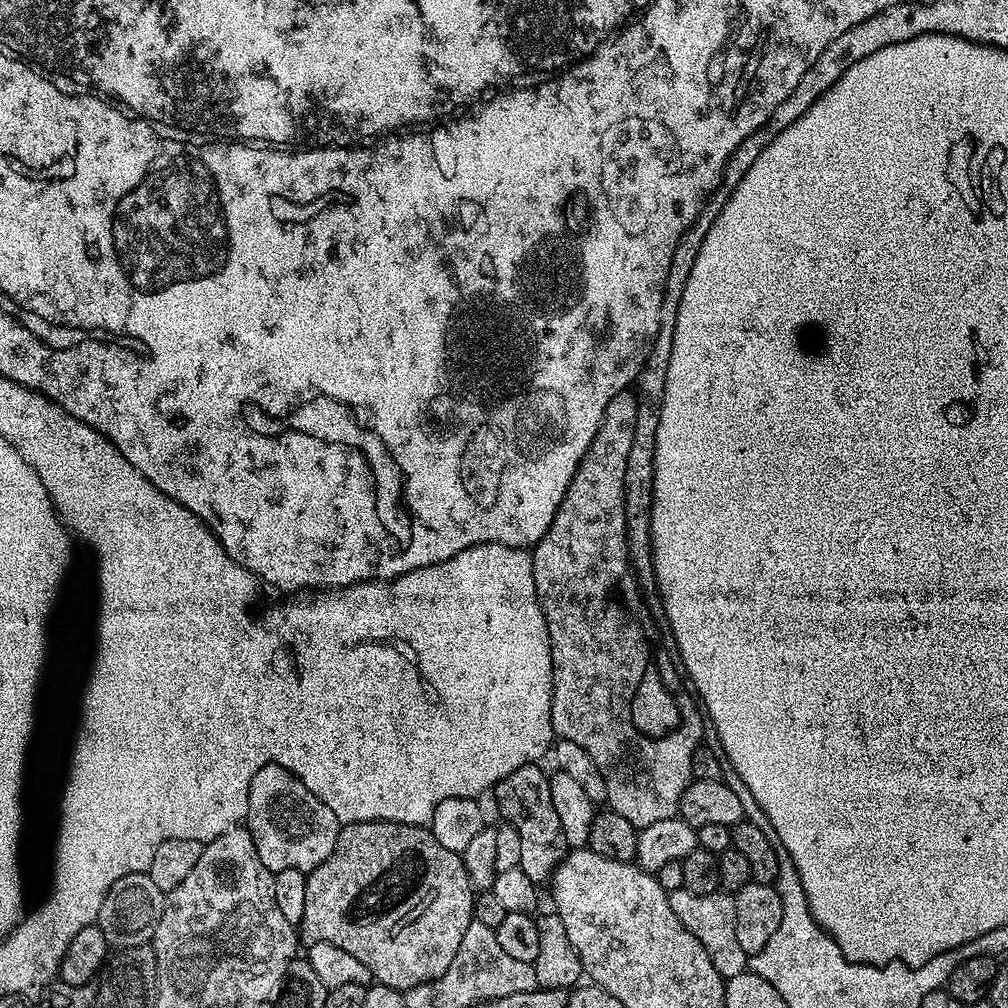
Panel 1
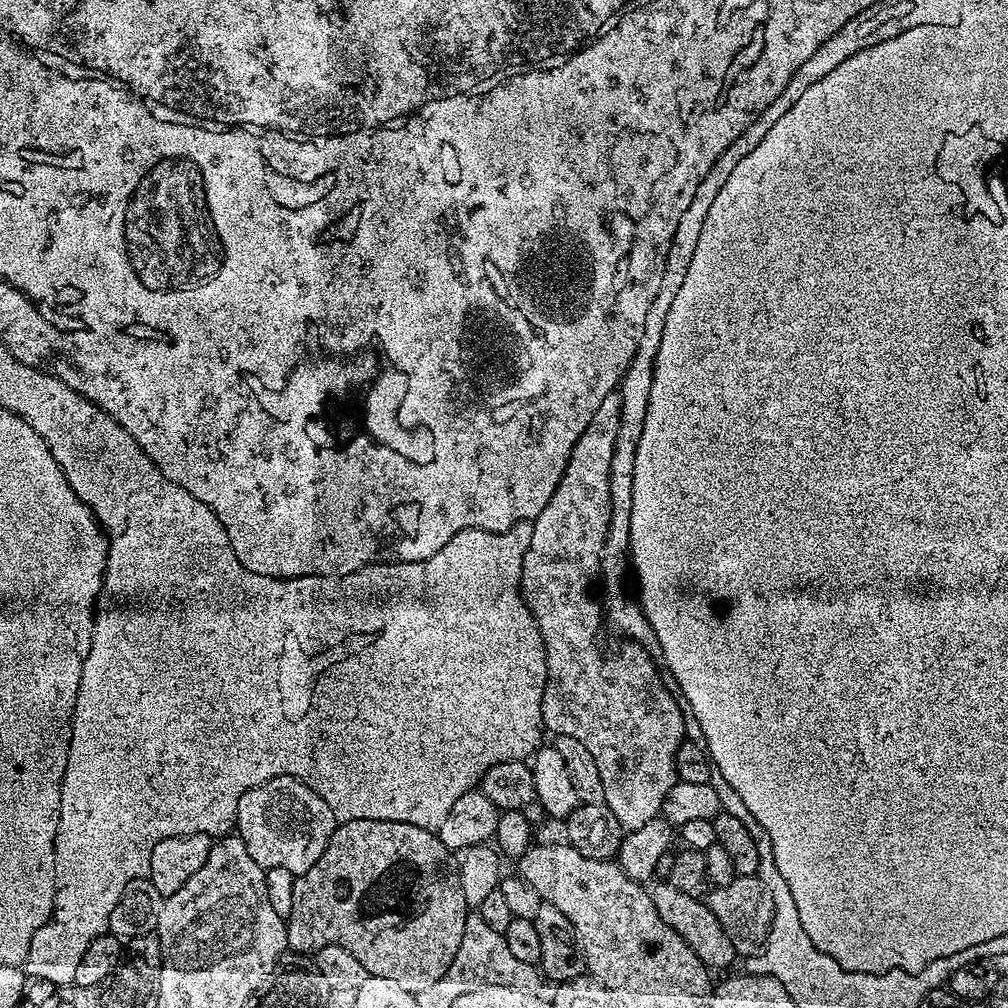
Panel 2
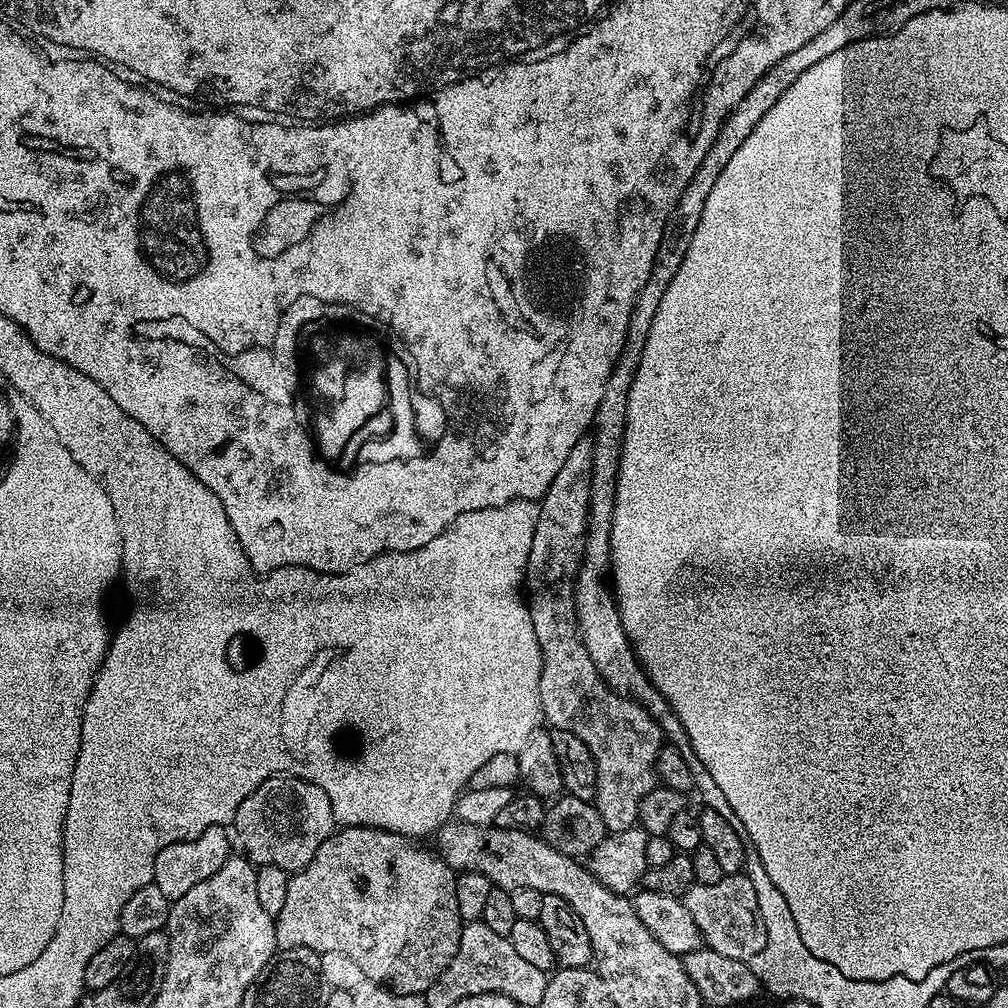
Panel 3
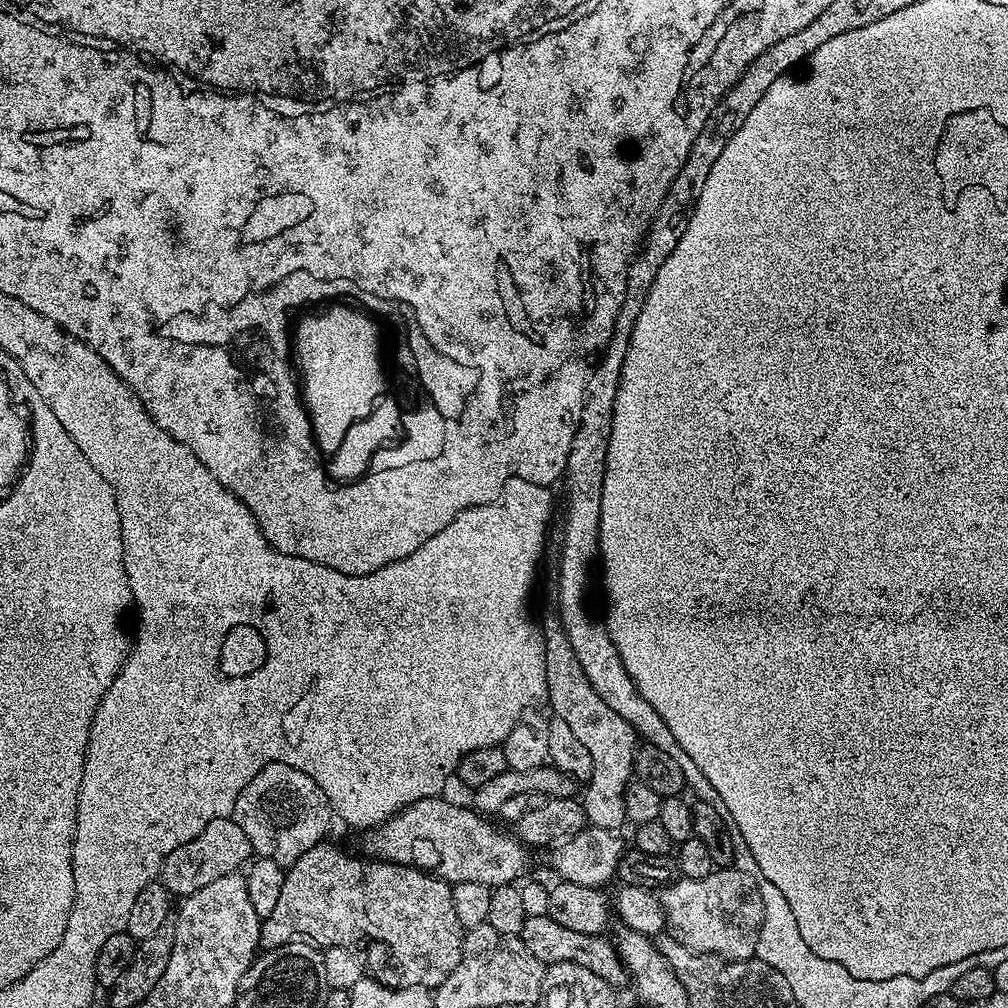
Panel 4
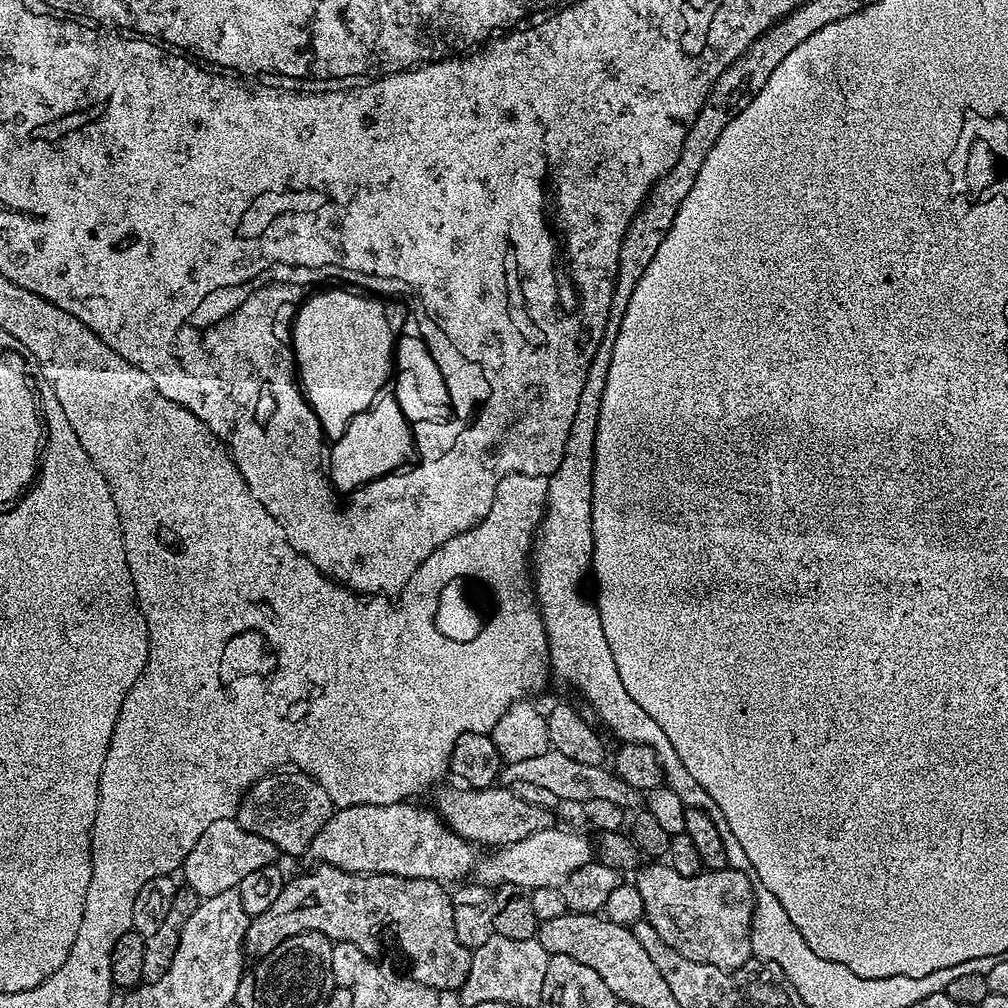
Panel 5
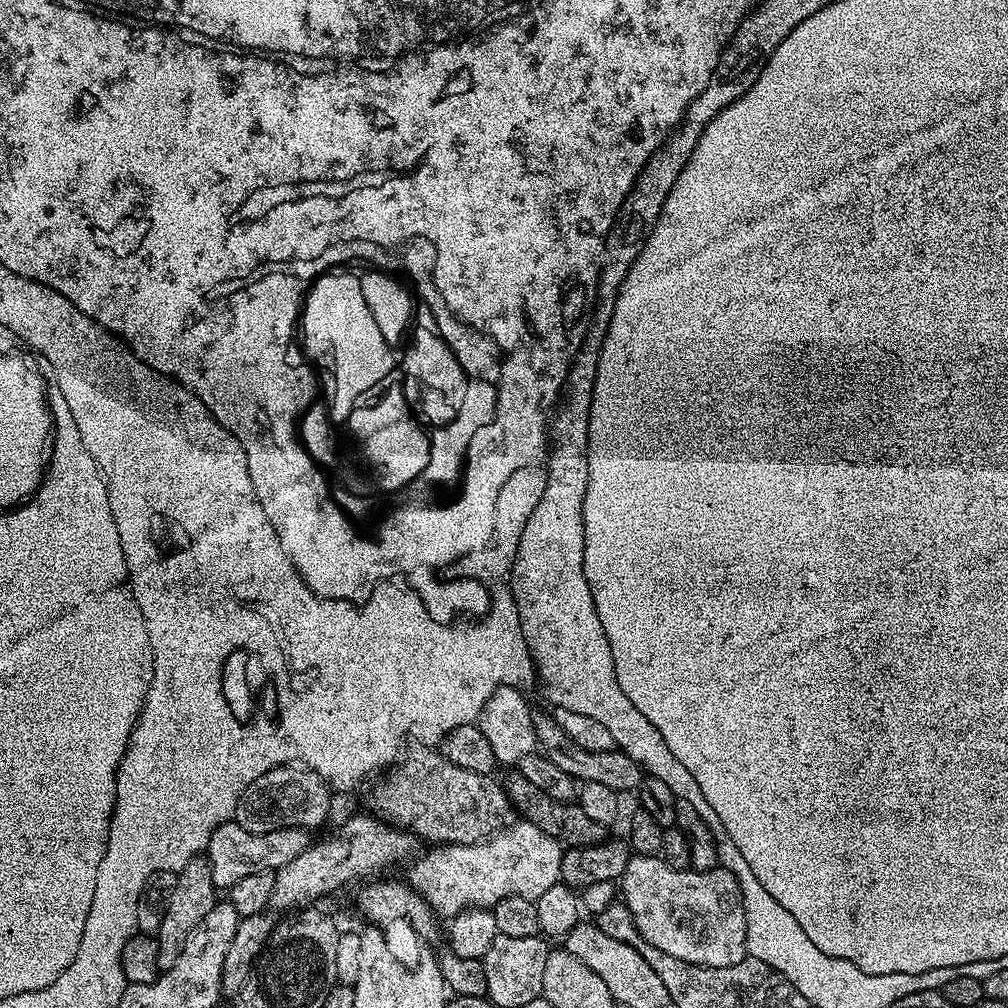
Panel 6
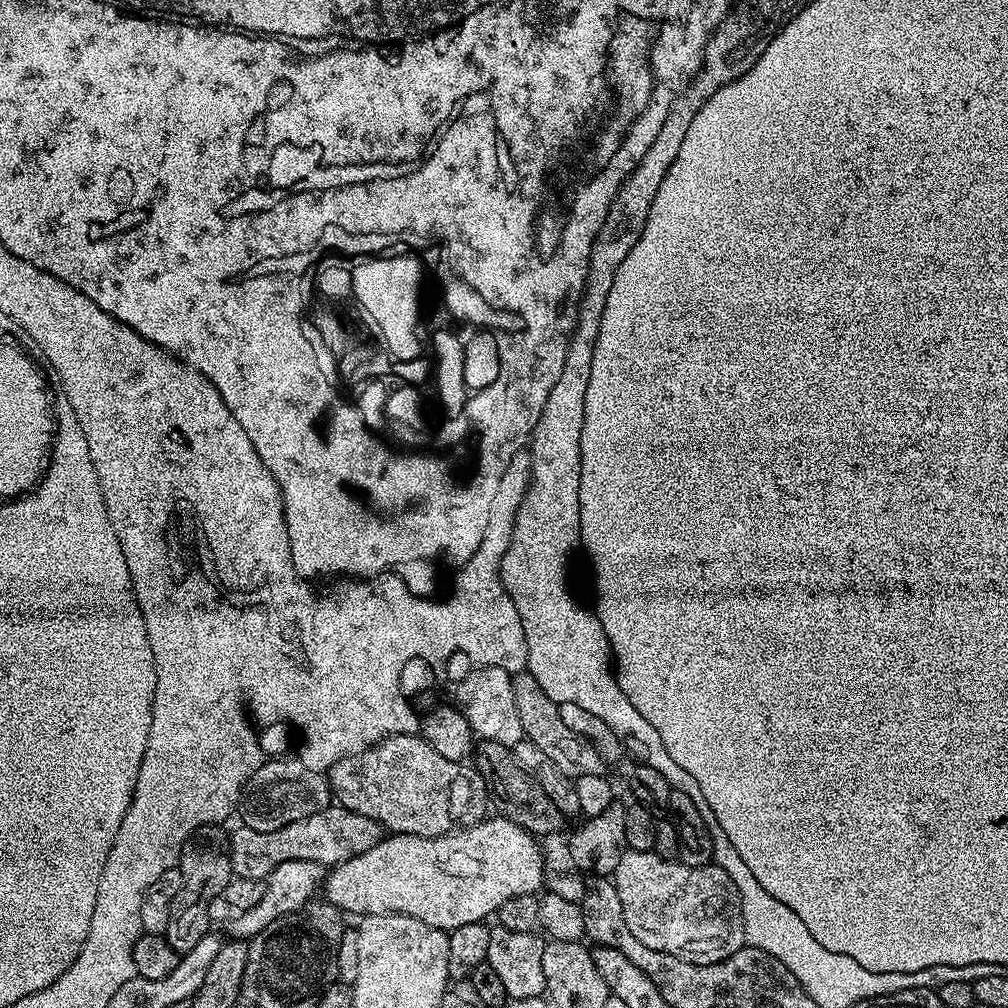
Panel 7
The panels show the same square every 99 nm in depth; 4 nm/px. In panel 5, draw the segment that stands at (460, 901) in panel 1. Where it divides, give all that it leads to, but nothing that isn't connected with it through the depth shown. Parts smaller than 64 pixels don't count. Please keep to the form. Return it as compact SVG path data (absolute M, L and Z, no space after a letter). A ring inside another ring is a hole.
M317 863L316 868L309 872L304 872L301 876L296 876L287 881L274 901L274 906L268 907L263 914L251 917L246 926L246 938L244 939L244 955L248 958L259 958L270 954L274 946L278 946L286 938L294 934L303 932L318 932L327 936L329 940L349 940L355 944L363 945L364 940L372 936L372 912L381 920L388 924L390 931L396 935L396 944L404 951L404 956L408 959L408 968L411 979L417 984L427 988L436 989L437 993L455 993L466 982L470 974L470 962L472 952L462 942L458 942L458 934L454 934L452 925L452 898L447 888L438 880L423 880L422 878L402 878L401 876L391 876L390 874L374 874L373 872L347 872L338 870L329 864Z

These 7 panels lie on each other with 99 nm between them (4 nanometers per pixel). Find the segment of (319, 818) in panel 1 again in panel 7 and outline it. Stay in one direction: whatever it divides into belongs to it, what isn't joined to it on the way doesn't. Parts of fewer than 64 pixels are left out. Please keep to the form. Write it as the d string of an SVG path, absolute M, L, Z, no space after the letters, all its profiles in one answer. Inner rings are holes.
M297 758L268 759L265 764L246 782L240 798L239 807L244 808L243 827L253 828L259 832L282 830L282 826L290 826L290 822L298 822L320 808L327 808L330 804L330 789L328 781L319 771L304 766Z

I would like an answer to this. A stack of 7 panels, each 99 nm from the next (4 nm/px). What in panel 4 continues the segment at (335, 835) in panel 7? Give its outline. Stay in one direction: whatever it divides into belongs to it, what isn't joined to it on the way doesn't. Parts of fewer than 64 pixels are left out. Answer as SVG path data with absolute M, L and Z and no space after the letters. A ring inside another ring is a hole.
M218 818L212 820L206 830L198 832L194 839L178 846L178 850L164 859L158 880L173 897L183 898L194 894L194 890L202 890L202 886L210 886L210 882L226 874L239 873L253 856L250 842L246 834L242 834L242 826L238 826L231 818Z

